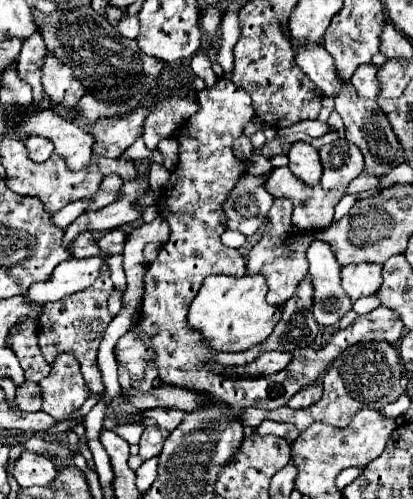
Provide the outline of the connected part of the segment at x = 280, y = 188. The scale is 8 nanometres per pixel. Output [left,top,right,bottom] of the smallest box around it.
[267,166,347,229]

